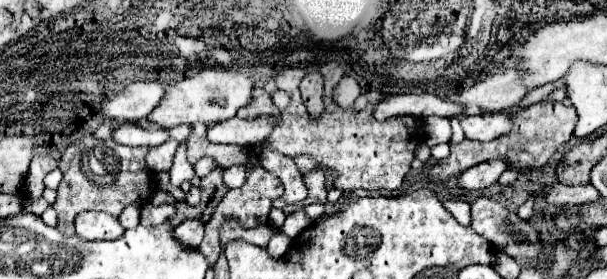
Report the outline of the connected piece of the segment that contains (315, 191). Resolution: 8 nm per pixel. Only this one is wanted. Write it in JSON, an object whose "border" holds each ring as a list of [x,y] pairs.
{"border":[[[310,171],[304,175],[304,183],[308,187],[308,197],[304,201],[300,201],[298,205],[290,205],[284,209],[284,213],[294,213],[296,209],[302,209],[310,203],[326,203],[326,185],[324,185],[324,175],[320,171]]]}

